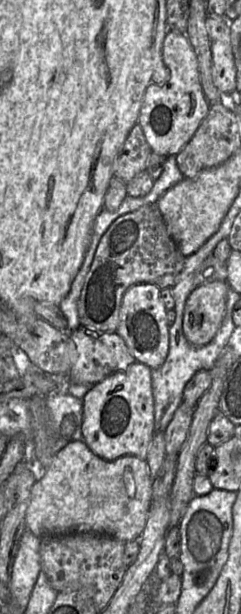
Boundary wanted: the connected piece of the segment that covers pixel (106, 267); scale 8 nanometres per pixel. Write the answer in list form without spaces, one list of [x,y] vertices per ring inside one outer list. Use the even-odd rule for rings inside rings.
[[[157,202],[144,205],[117,218],[102,236],[86,275],[77,304],[80,325],[106,333],[116,332],[122,298],[126,290],[135,284],[154,284],[160,290],[171,289],[184,268],[185,260],[186,257],[179,251],[167,231]]]

